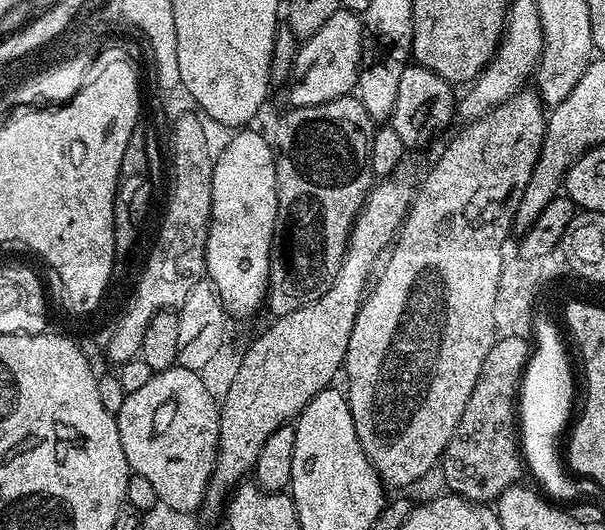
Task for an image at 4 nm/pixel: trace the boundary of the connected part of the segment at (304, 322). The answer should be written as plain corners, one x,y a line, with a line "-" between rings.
383,179
371,188
370,195
366,197
364,206
358,212
358,217
354,219
354,228
350,231
340,274
336,274
329,290
320,294
320,298
316,298
312,303
292,310
292,314
271,319
271,324
251,342
250,349
243,354
242,361
239,362
238,369
226,388
226,397
221,397
220,400
218,456
214,460
214,473
210,476
204,497
204,508
208,511
214,512
217,508
219,511
225,505
231,491
251,475
256,458
260,454
260,446
268,442
268,434
272,434
272,430
276,430
281,424
291,423
304,410
304,406
308,406
308,402
316,394
320,394
320,390
335,383
334,375
337,372
339,375
340,369
346,363
348,338
352,338
352,326
356,322
356,314
368,290
368,281
376,265
383,259
384,253
393,245
402,221
406,219
410,202
414,198
415,189
412,184
410,188
408,181
396,179

